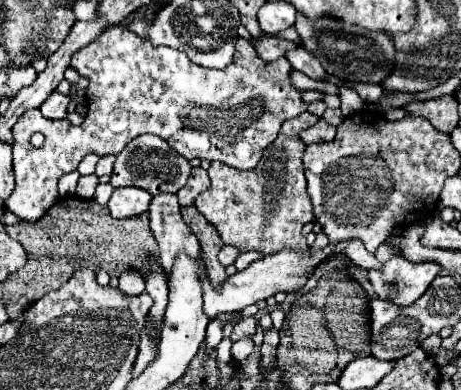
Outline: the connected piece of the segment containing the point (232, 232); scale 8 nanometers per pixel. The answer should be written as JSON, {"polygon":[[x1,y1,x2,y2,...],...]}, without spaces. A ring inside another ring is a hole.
{"polygon":[[307,111,293,119,287,119,281,125,281,131,279,131,275,143,267,149,267,155,263,155,259,165,251,171,239,171,229,165,221,165,219,161,211,163,211,167,209,167,211,186,195,199,195,207,217,229,225,245,233,245,239,251,261,249,265,255,273,255,285,247,307,249,307,241,301,235,301,229,305,223,315,221,315,213,313,213,313,203,307,195,307,181,305,181,303,161,301,161,301,157,305,153,305,143,301,143,299,131,311,127,317,121,319,121,319,117,313,117]]}

